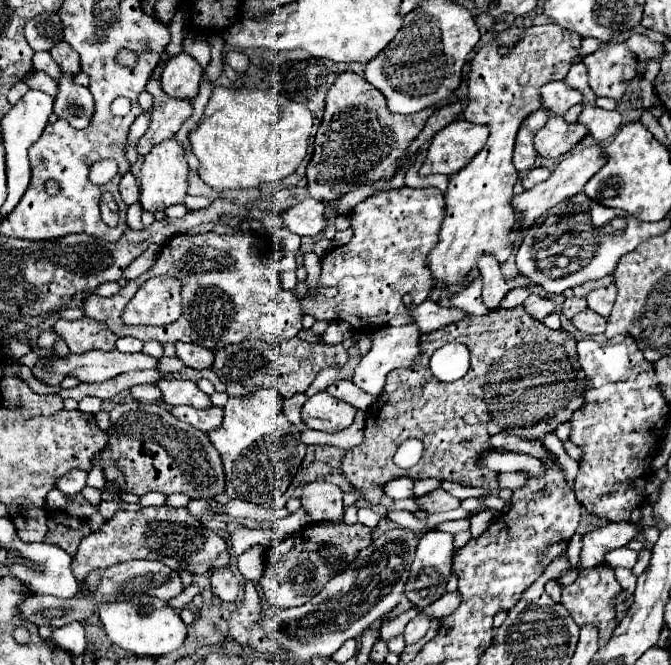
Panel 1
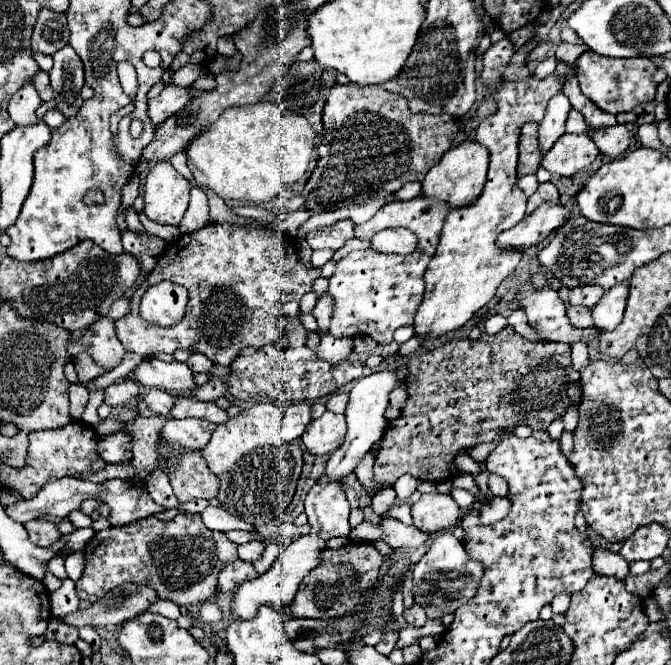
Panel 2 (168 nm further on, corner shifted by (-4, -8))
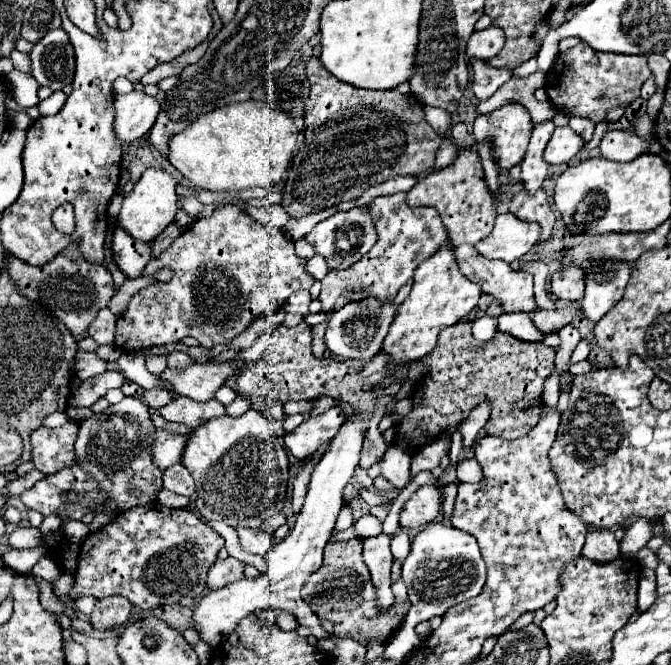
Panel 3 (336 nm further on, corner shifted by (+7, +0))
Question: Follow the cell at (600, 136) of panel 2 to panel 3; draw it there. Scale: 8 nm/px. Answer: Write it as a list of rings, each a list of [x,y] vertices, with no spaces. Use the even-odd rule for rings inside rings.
[[[612,130],[606,132],[600,142],[602,156],[614,162],[632,162],[636,156],[650,152],[650,142],[636,132]]]

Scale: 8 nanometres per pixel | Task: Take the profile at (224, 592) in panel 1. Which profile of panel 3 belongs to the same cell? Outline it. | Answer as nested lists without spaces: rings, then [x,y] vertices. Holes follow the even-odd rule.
[[[226,558],[226,560],[216,560],[210,570],[208,570],[208,588],[224,588],[236,580],[244,578],[244,564],[236,558]]]

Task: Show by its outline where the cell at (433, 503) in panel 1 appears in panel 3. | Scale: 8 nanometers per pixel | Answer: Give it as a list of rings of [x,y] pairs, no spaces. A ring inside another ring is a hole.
[[[434,484],[420,486],[402,506],[400,512],[400,526],[404,528],[422,528],[430,524],[440,512],[442,494]]]

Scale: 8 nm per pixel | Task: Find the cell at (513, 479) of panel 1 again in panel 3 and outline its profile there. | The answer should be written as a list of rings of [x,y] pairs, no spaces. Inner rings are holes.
[[[474,458],[458,462],[456,470],[458,470],[458,482],[480,482],[482,480],[482,468]]]

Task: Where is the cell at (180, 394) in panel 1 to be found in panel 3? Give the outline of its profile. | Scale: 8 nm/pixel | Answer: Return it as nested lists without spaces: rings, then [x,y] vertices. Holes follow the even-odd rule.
[[[176,396],[168,406],[160,408],[160,414],[168,422],[178,422],[186,424],[188,428],[196,430],[200,424],[206,424],[210,418],[224,416],[224,406],[218,400],[208,400],[208,402],[196,402],[186,396]]]

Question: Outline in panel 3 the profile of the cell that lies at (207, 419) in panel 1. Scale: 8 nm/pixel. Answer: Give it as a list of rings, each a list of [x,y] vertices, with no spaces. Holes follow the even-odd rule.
[[[156,430],[156,442],[154,442],[154,464],[158,468],[168,468],[176,462],[180,462],[180,456],[182,456],[182,450],[186,446],[186,440],[188,436],[174,436],[166,430]]]

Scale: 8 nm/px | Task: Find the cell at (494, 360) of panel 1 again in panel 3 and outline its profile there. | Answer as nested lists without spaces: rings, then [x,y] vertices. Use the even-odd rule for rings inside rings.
[[[460,322],[446,328],[440,332],[432,356],[428,354],[422,360],[428,364],[428,374],[412,394],[416,406],[398,426],[396,446],[416,454],[448,426],[460,424],[482,400],[490,400],[492,404],[492,416],[484,426],[486,434],[510,440],[526,436],[530,428],[538,424],[542,408],[540,392],[544,388],[544,380],[554,370],[554,356],[556,350],[550,346],[542,342],[522,342],[506,332],[496,332],[494,338],[480,350],[480,344],[472,336],[470,322]]]

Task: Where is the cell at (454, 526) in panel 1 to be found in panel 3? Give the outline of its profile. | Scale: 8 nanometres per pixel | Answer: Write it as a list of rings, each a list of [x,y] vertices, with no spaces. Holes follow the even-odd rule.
[[[366,514],[354,524],[354,528],[360,538],[368,538],[368,536],[376,536],[378,532],[382,532],[382,522],[378,518],[374,518],[372,514]]]

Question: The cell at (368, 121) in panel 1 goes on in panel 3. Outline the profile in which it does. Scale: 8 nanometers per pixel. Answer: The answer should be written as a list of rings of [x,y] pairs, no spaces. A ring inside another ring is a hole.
[[[310,58],[306,62],[306,76],[310,80],[310,94],[304,102],[304,144],[300,146],[298,154],[292,158],[292,168],[290,168],[290,174],[288,174],[288,180],[284,184],[284,190],[282,190],[282,208],[292,216],[292,218],[302,218],[302,216],[308,216],[308,214],[314,214],[314,212],[322,212],[330,206],[336,206],[338,202],[342,200],[354,200],[358,196],[362,196],[370,186],[376,186],[376,184],[382,184],[386,182],[388,178],[392,176],[404,176],[404,174],[410,174],[410,176],[418,176],[420,172],[428,170],[432,164],[434,164],[434,156],[436,156],[436,150],[440,148],[440,142],[442,142],[442,136],[434,132],[434,128],[426,122],[424,118],[424,110],[420,106],[420,102],[410,96],[410,94],[400,94],[398,90],[362,90],[362,88],[356,88],[356,86],[350,86],[350,84],[344,84],[340,80],[336,80],[324,66],[318,58]]]

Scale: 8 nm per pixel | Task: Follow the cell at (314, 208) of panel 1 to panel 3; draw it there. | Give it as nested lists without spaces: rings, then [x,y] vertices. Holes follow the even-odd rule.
[[[358,206],[358,208],[352,208],[348,212],[336,212],[328,220],[316,224],[314,230],[310,234],[306,234],[304,238],[314,246],[316,254],[324,256],[324,260],[328,262],[328,270],[344,270],[344,268],[350,268],[378,240],[376,228],[372,224],[372,216],[368,216],[368,206]]]

